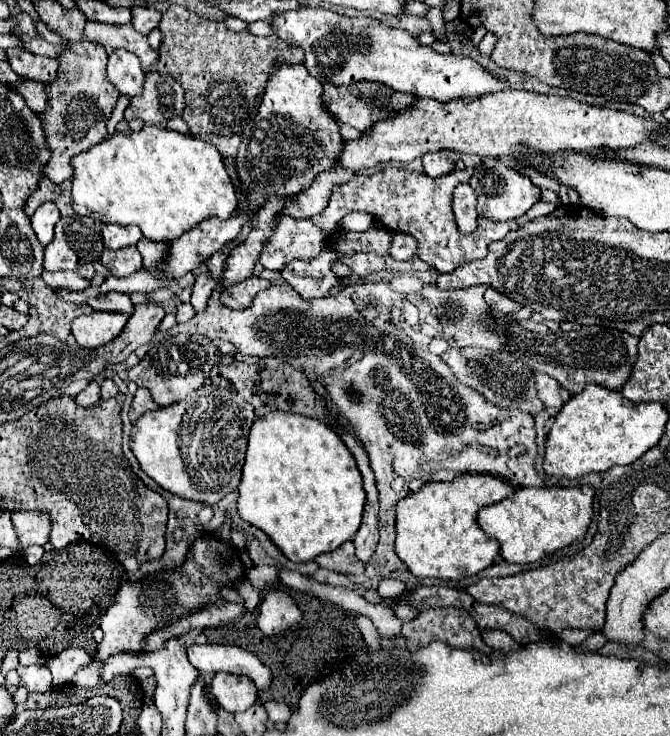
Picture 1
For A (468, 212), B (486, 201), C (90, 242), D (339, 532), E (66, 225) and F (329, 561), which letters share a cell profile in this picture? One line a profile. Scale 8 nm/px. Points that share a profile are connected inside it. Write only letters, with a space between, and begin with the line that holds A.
A
B
C E
D
F

